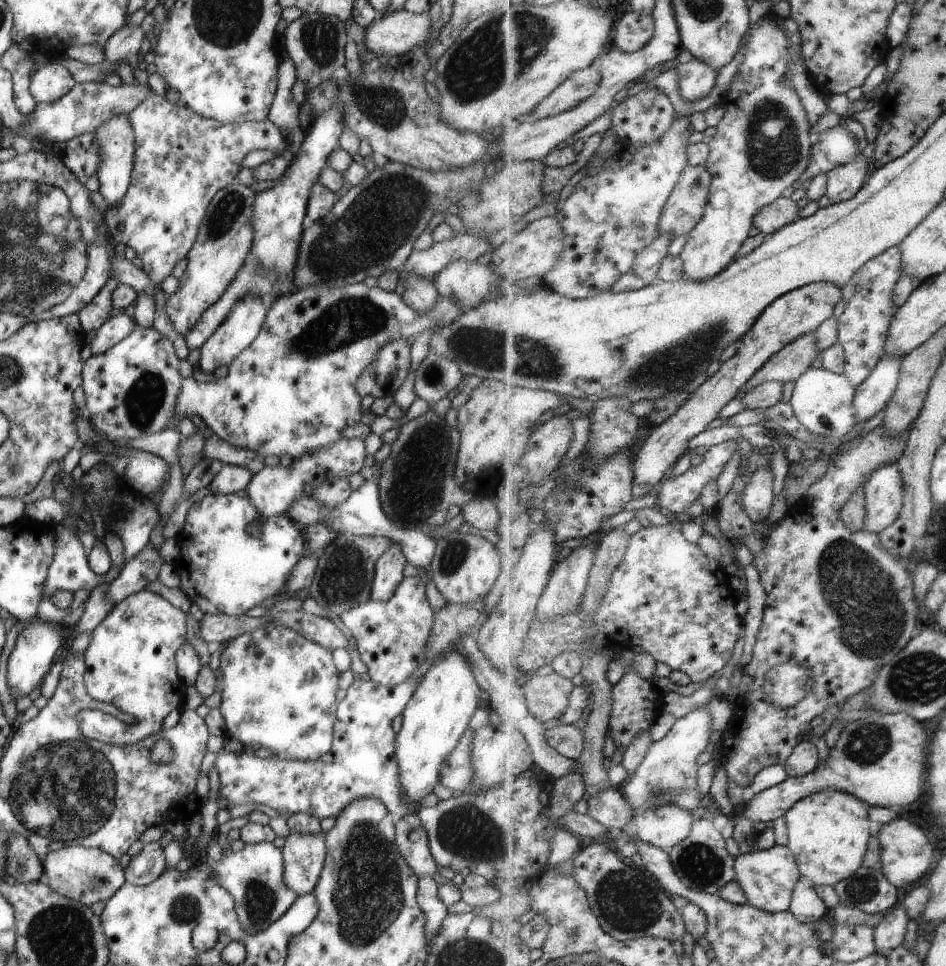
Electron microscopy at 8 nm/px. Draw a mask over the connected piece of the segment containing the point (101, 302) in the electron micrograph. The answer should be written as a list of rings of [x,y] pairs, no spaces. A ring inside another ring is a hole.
[[[107,278],[101,290],[76,313],[84,333],[96,330],[114,313],[113,304],[111,304],[111,292],[115,290],[117,284],[120,284],[117,282],[117,278]]]

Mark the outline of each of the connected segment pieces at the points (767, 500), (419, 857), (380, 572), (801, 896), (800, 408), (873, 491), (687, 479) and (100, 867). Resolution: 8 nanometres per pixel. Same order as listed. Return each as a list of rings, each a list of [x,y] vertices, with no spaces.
[[[770,464],[751,477],[750,484],[744,492],[744,511],[755,523],[763,524],[769,518],[773,494],[773,472]]]
[[[416,812],[405,814],[394,824],[394,842],[399,854],[417,878],[431,876],[438,867],[427,848],[425,830],[419,824]]]
[[[393,543],[375,562],[369,600],[387,601],[393,596],[397,586],[403,581],[402,572],[405,564],[406,559],[399,546]]]
[[[803,879],[797,884],[792,897],[790,912],[794,914],[803,924],[817,924],[821,919],[828,919],[830,916],[829,909],[819,897],[817,887]]]
[[[825,368],[810,369],[794,384],[791,407],[795,415],[811,433],[823,437],[825,440],[843,438],[857,426],[858,420],[854,408],[858,390],[847,376],[839,375]]]
[[[898,462],[878,468],[866,484],[866,531],[879,535],[902,513],[905,485]]]
[[[726,441],[706,449],[704,461],[698,466],[692,466],[688,471],[675,478],[669,478],[662,485],[656,498],[656,504],[668,516],[674,514],[689,514],[689,506],[701,500],[711,484],[716,484],[719,474],[725,464],[737,452],[738,442]]]
[[[68,845],[49,852],[42,861],[43,882],[57,894],[91,907],[97,902],[106,902],[125,883],[124,869],[117,859],[95,848]]]

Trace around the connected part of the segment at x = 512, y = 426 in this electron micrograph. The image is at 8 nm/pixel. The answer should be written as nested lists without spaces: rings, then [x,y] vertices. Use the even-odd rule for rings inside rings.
[[[481,380],[474,390],[469,391],[469,400],[459,408],[457,412],[456,430],[459,432],[459,443],[455,465],[453,468],[453,480],[459,488],[473,490],[481,482],[481,464],[499,464],[500,466],[519,465],[523,458],[524,444],[540,422],[542,422],[552,410],[555,410],[555,394],[550,391],[533,390],[507,385],[498,381]]]

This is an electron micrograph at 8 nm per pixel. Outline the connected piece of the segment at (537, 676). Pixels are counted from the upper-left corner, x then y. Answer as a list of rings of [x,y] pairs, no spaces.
[[[550,670],[528,674],[521,685],[531,715],[546,726],[561,721],[575,688],[569,678]]]

